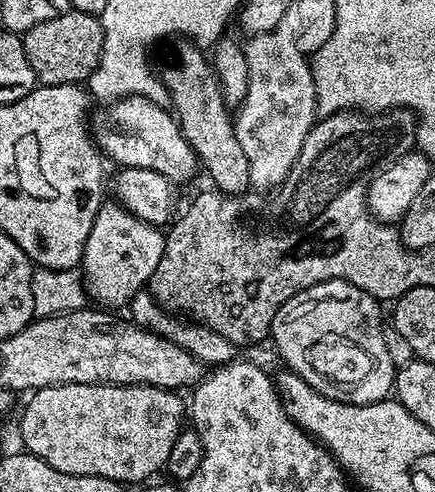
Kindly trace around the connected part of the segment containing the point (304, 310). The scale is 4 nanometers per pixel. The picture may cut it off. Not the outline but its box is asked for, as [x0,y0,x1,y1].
[270,280,397,404]

